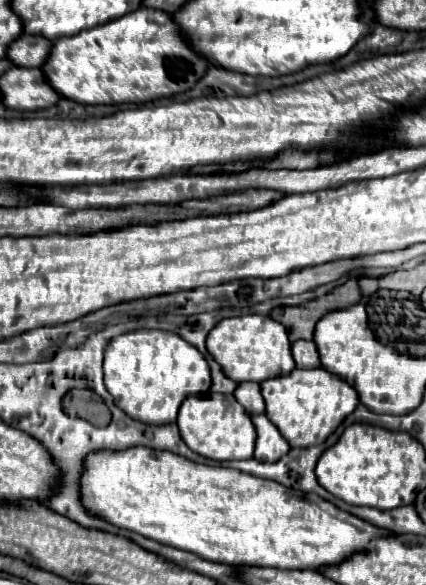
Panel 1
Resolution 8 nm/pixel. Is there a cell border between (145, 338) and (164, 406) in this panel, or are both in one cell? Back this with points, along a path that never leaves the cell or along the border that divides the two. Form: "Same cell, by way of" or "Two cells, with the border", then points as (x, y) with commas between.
Same cell, by way of (160, 335), (176, 401)

